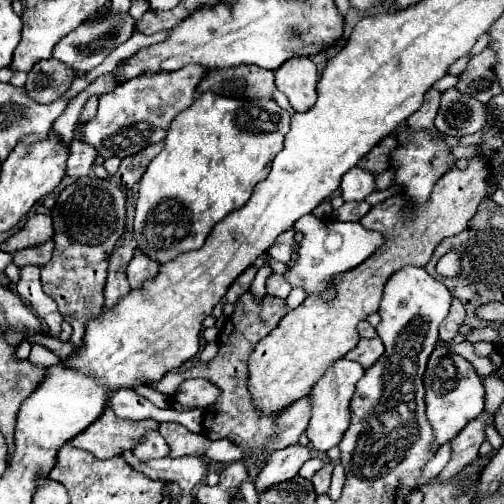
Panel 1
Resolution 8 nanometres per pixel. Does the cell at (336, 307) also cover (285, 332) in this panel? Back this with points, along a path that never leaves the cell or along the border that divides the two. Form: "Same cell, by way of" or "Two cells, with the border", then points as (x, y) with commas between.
Same cell, by way of (308, 316)

